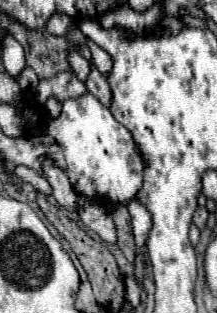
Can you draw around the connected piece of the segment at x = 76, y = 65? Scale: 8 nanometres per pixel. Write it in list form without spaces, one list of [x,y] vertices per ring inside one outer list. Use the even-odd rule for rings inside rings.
[[[75,48],[69,50],[69,64],[71,64],[71,70],[75,72],[75,76],[79,80],[85,80],[91,72],[91,62],[87,62]]]

